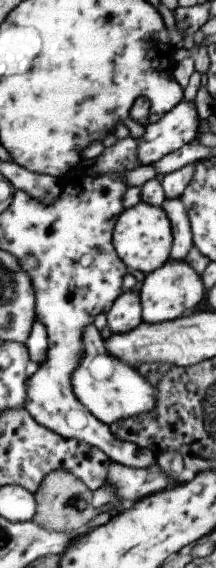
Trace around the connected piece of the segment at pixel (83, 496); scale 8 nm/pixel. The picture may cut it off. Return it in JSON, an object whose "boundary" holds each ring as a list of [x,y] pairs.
{"boundary":[[[53,470],[49,472],[40,486],[35,490],[35,514],[30,521],[37,526],[51,530],[51,532],[69,532],[85,526],[97,514],[103,512],[103,508],[91,506],[92,491],[75,474],[65,470]]]}

